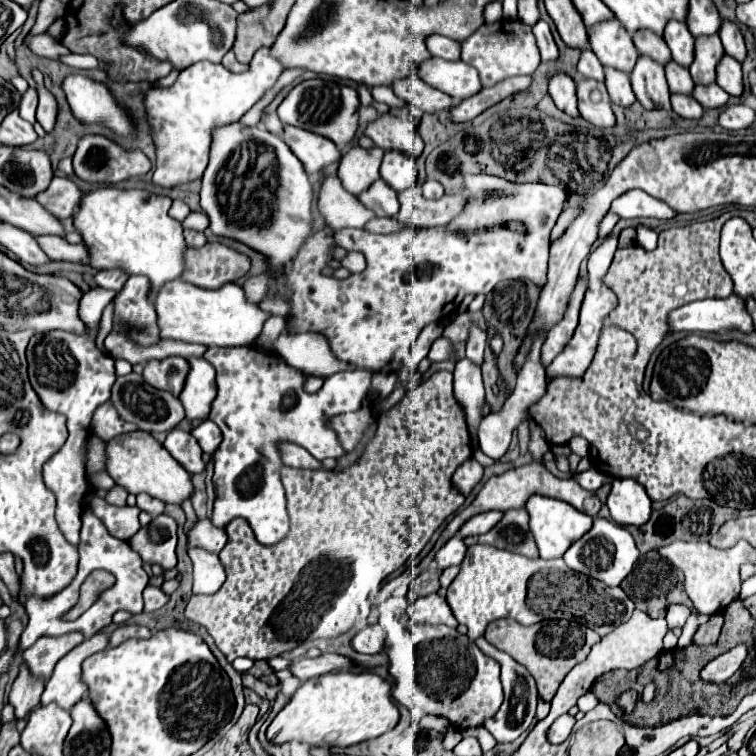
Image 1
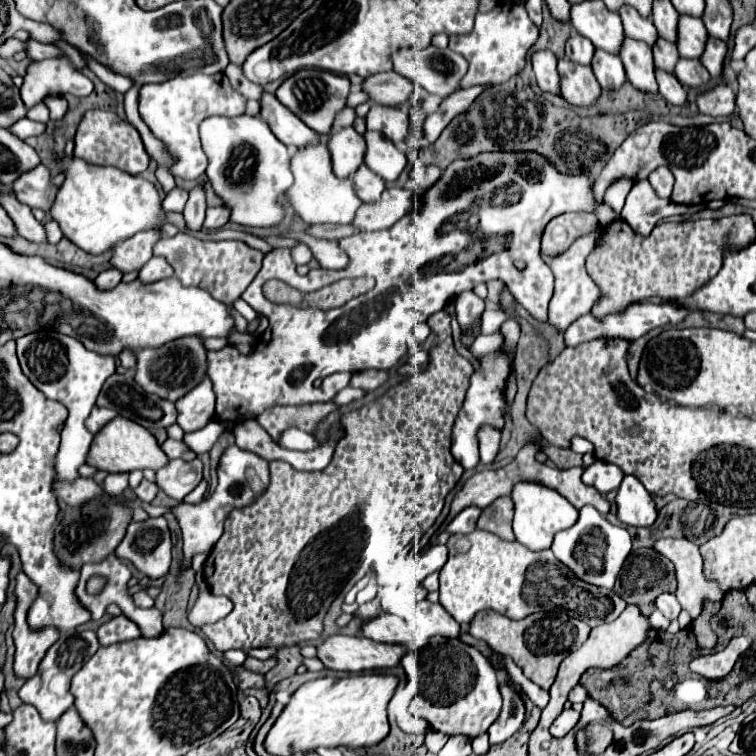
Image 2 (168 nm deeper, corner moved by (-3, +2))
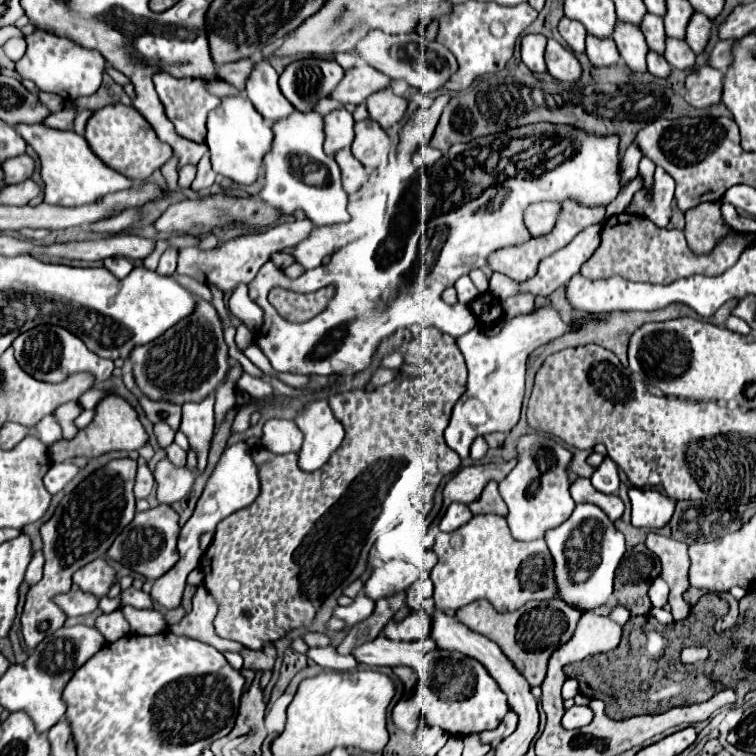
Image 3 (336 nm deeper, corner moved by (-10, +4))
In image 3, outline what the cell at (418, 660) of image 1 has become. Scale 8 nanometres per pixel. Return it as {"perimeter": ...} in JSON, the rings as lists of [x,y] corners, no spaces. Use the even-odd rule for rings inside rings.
{"perimeter":[[[436,647],[432,655],[424,655],[418,663],[418,707],[428,725],[436,725],[450,735],[472,735],[486,729],[496,729],[508,713],[508,701],[498,683],[484,671],[476,659],[468,659],[458,651]]]}

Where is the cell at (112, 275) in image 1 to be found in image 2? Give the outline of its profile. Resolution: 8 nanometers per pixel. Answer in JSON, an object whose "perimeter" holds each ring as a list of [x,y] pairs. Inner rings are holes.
{"perimeter":[[[147,229],[139,231],[133,237],[121,241],[115,247],[111,265],[123,273],[139,271],[151,257],[153,257],[153,245],[161,239],[159,229]]]}

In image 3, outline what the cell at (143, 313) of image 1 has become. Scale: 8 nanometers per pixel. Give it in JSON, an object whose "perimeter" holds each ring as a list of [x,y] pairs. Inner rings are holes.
{"perimeter":[[[168,247],[162,253],[162,257],[160,257],[156,273],[158,275],[174,275],[174,271],[176,271],[176,259],[178,259],[178,249],[176,247]]]}

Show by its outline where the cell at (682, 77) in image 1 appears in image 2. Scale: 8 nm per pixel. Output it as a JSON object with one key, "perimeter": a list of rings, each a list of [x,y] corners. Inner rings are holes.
{"perimeter":[[[659,37],[651,49],[653,49],[653,63],[657,67],[669,69],[673,73],[673,65],[675,65],[675,61],[679,57],[677,47],[671,41],[667,43],[667,41],[663,41],[663,37]]]}

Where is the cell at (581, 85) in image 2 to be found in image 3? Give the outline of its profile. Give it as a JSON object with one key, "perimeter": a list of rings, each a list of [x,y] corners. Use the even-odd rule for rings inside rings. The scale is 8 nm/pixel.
{"perimeter":[[[548,39],[548,47],[546,47],[546,65],[548,65],[548,73],[558,79],[558,81],[568,81],[568,83],[576,83],[582,77],[582,65],[580,61],[572,55],[570,49],[562,47],[558,41]]]}

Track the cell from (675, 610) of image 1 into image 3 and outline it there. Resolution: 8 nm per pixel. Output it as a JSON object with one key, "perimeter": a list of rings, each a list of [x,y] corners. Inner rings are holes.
{"perimeter":[[[654,579],[650,585],[650,601],[654,607],[666,607],[668,605],[668,595],[670,595],[670,587],[668,583],[664,583],[664,579]]]}

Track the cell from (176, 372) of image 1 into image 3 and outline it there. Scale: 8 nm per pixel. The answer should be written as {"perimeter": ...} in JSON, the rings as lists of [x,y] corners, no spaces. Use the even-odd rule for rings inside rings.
{"perimeter":[[[202,299],[194,315],[182,319],[156,341],[136,347],[130,353],[130,359],[140,391],[154,401],[162,399],[176,405],[184,405],[186,401],[200,401],[210,395],[222,383],[230,367],[228,347],[222,337],[222,321],[216,309]]]}

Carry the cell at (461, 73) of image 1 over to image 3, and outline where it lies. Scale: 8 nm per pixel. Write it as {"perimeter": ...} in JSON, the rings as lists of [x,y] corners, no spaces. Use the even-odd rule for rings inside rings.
{"perimeter":[[[370,31],[368,37],[364,37],[358,47],[358,55],[378,71],[386,73],[392,79],[404,79],[412,87],[418,87],[424,93],[434,93],[444,87],[444,83],[452,77],[454,71],[458,71],[456,57],[452,57],[452,51],[444,47],[442,43],[428,41],[420,33],[410,35],[386,35],[382,31]]]}

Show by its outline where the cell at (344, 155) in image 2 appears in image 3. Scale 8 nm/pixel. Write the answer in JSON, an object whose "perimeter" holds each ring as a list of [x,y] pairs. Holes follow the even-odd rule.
{"perimeter":[[[346,109],[332,111],[324,117],[326,123],[326,141],[324,151],[328,157],[334,157],[336,151],[348,149],[354,139],[354,117]]]}

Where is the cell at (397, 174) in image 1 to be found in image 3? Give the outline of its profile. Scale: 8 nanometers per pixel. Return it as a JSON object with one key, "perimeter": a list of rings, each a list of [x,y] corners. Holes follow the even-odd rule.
{"perimeter":[[[372,119],[356,123],[354,131],[356,131],[352,143],[354,157],[368,169],[378,169],[386,165],[392,151],[392,139],[388,137],[388,133]]]}

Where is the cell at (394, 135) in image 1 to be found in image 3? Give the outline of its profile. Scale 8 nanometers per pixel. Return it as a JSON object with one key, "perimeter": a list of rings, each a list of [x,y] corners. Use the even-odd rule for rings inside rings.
{"perimeter":[[[384,89],[384,91],[368,97],[366,107],[368,107],[370,119],[380,123],[382,129],[390,129],[406,115],[408,101],[404,97],[396,97],[392,93],[392,89]]]}

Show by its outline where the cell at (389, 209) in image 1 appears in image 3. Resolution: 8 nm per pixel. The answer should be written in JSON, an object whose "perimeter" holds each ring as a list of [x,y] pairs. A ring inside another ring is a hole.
{"perimeter":[[[350,149],[338,151],[334,159],[342,169],[342,185],[344,185],[346,193],[356,193],[368,183],[368,171],[364,169],[364,165],[360,161],[356,161],[356,157],[352,155]]]}

